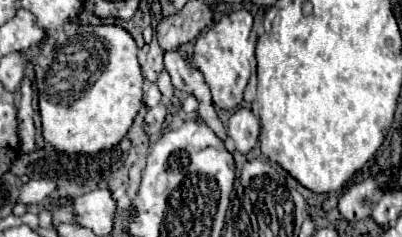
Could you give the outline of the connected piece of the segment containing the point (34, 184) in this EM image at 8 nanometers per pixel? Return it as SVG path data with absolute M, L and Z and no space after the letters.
M30 179L28 183L20 185L18 203L24 203L26 207L42 203L46 197L50 197L58 189L56 179Z

